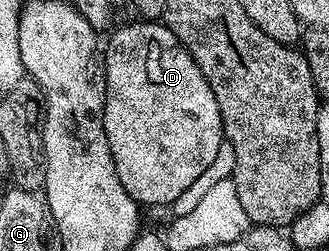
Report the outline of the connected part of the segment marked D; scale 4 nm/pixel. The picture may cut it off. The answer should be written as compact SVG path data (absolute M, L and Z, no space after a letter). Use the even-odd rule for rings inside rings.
M137 22L130 23L127 27L115 26L109 32L108 38L110 40L107 43L105 40L104 43L104 66L106 68L104 133L108 137L110 160L116 165L116 177L120 177L120 185L124 185L128 197L132 197L143 208L162 207L165 203L166 206L173 205L176 197L180 197L180 193L184 193L184 189L188 189L188 185L192 185L192 181L196 181L196 177L200 177L200 173L204 173L204 169L208 169L208 165L212 165L212 161L216 158L216 153L220 153L220 145L224 141L222 118L220 117L220 105L216 105L216 93L212 93L200 65L196 65L196 61L190 56L189 49L167 29L165 22Z

